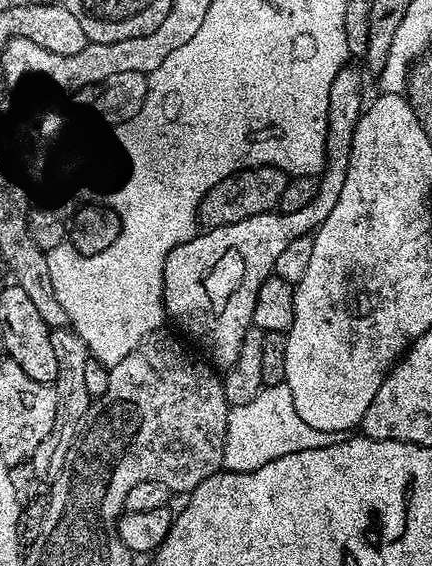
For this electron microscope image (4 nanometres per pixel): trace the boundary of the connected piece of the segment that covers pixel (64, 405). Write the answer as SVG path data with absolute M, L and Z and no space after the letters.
M56 329L50 337L50 345L54 349L54 358L58 361L58 377L54 384L56 416L52 432L46 437L46 441L42 441L42 445L38 445L38 449L34 449L30 460L34 465L34 473L38 473L41 481L51 481L59 477L90 406L86 393L86 361L90 356L82 337L78 337L71 329Z

